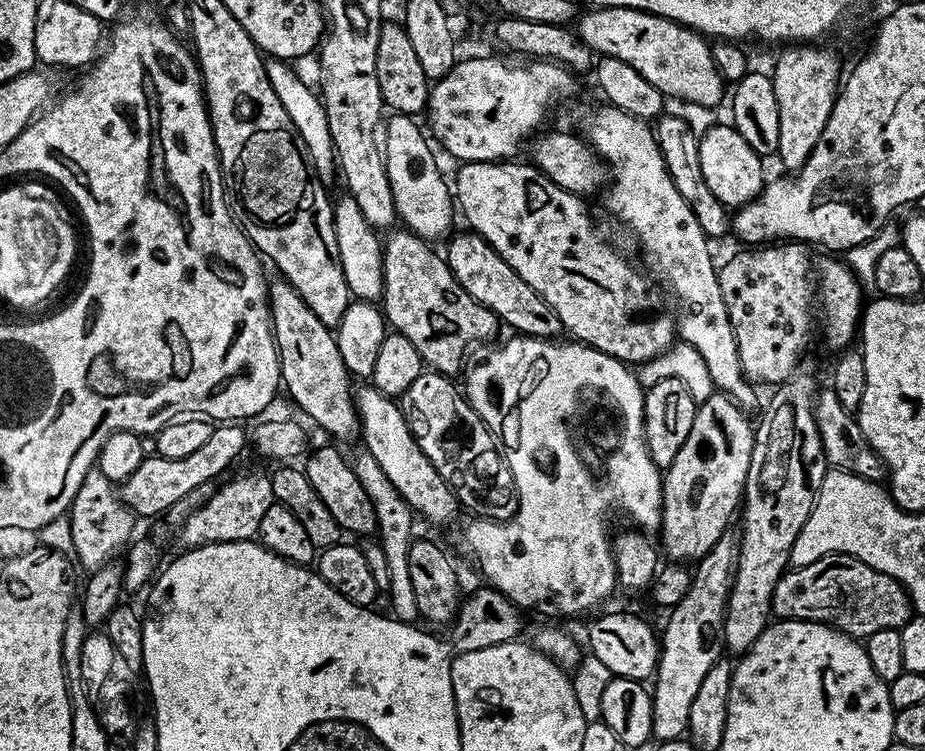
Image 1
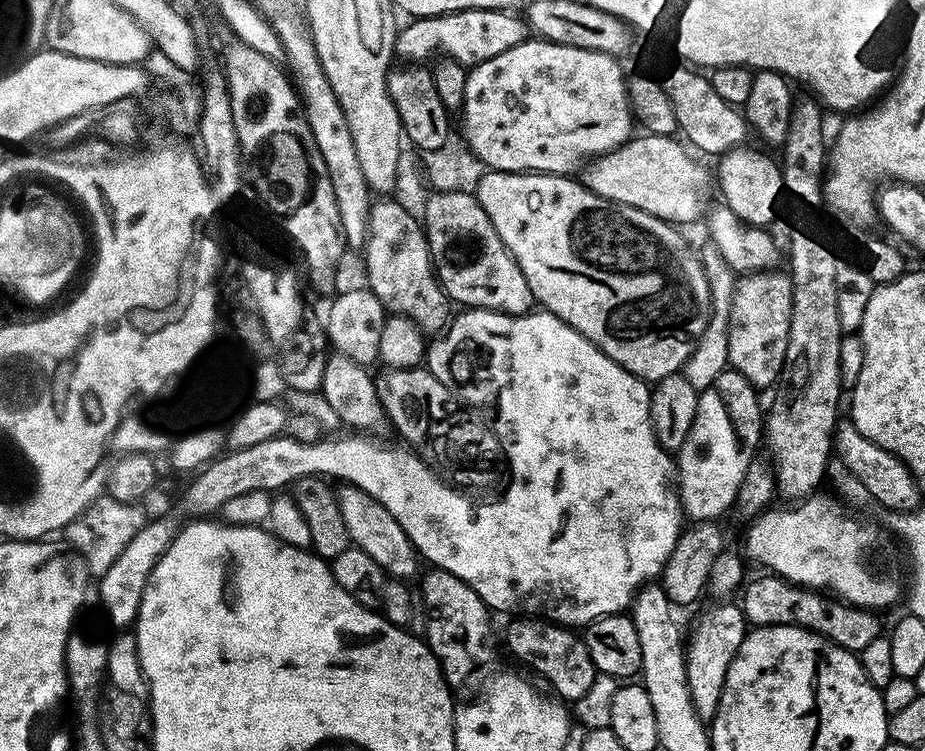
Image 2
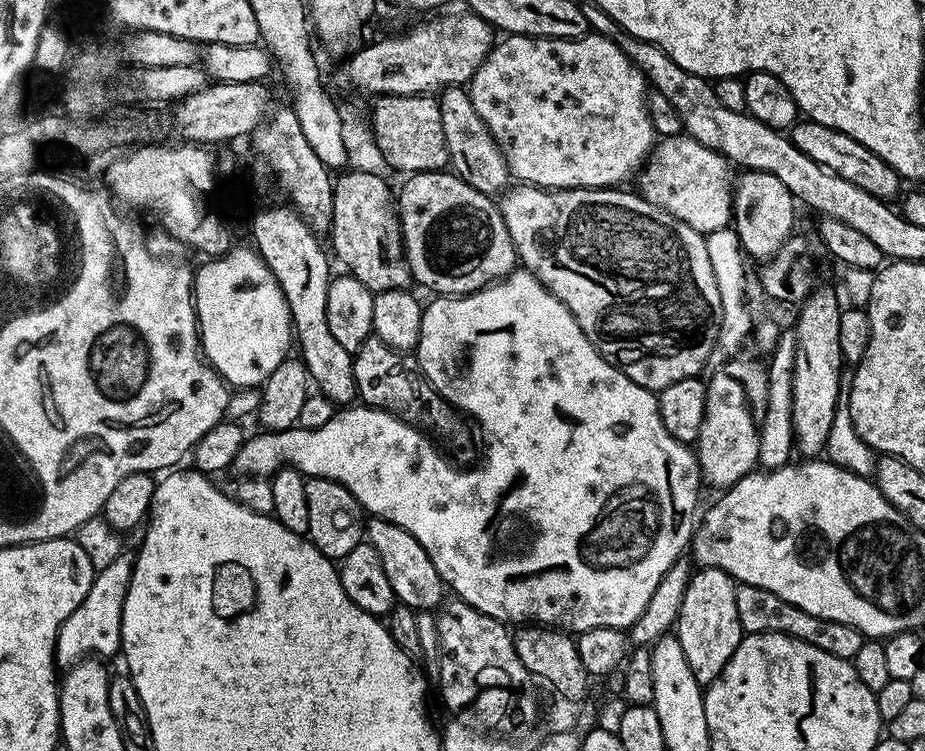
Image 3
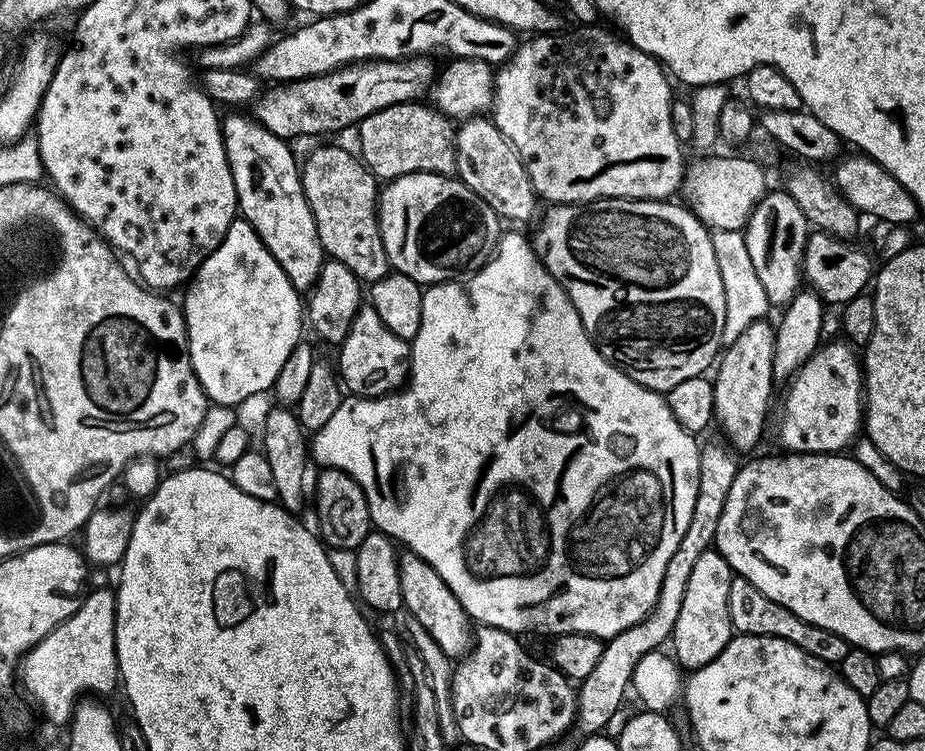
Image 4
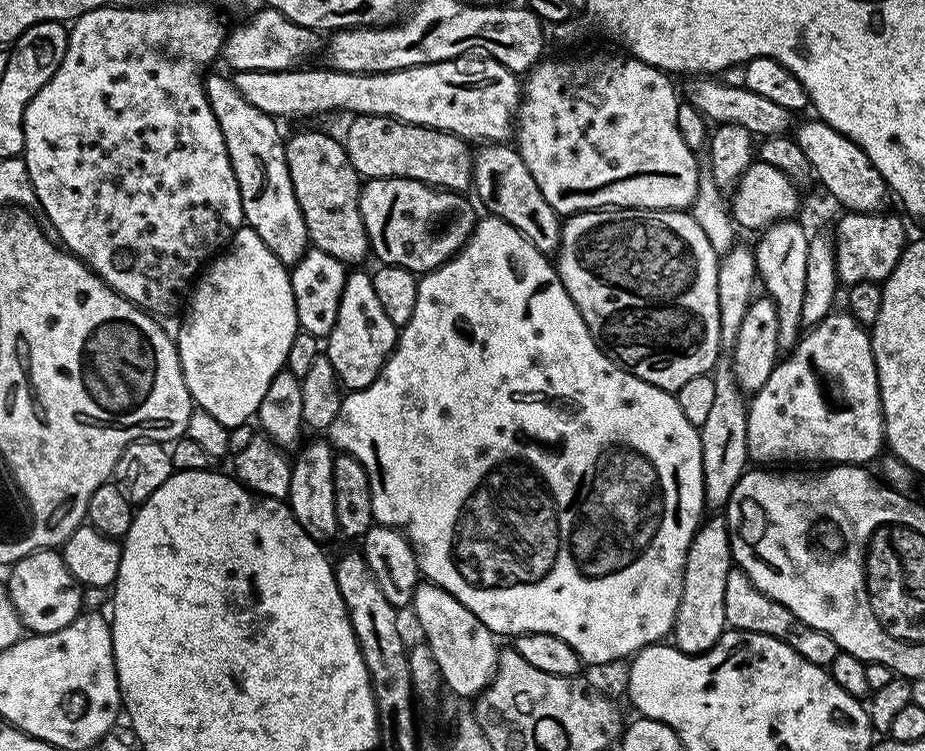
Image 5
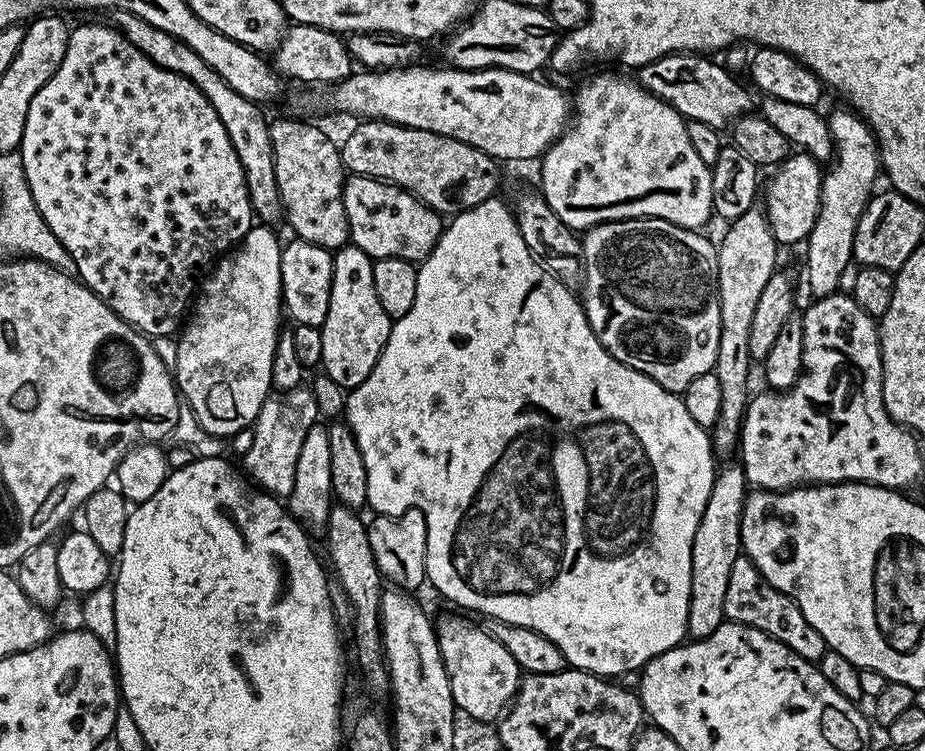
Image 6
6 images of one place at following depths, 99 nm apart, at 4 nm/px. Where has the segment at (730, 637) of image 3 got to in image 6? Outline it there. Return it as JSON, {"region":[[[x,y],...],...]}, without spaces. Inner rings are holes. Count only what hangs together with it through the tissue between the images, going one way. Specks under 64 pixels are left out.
{"region":[[[739,463],[728,464],[719,469],[712,483],[710,498],[698,530],[694,530],[694,546],[690,554],[690,610],[688,611],[688,636],[692,640],[704,640],[720,624],[725,623],[726,585],[730,583],[730,570],[740,555],[740,527],[744,499],[748,497],[750,485],[744,477]]]}

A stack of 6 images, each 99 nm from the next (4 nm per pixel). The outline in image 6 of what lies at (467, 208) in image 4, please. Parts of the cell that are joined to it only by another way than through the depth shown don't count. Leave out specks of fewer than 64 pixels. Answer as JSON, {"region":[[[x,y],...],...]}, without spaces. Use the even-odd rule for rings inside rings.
{"region":[[[349,175],[344,181],[344,205],[351,243],[357,244],[373,261],[382,258],[402,258],[413,262],[424,260],[430,254],[430,250],[434,250],[445,226],[441,213],[423,204],[413,192],[399,188],[397,184],[388,184],[385,180],[376,180],[373,176]]]}

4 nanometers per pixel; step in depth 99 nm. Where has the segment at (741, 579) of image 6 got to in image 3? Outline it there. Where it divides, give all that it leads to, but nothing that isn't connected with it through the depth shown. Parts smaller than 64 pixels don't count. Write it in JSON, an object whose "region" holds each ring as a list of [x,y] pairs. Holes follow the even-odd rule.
{"region":[[[737,583],[734,603],[738,605],[738,622],[745,633],[777,632],[793,636],[795,640],[810,642],[818,646],[818,650],[826,650],[826,654],[834,654],[834,658],[851,660],[858,654],[858,646],[866,637],[857,628],[851,628],[838,622],[828,622],[814,614],[806,614],[798,606],[778,598],[778,594],[770,594],[770,590],[762,590],[758,586]]]}

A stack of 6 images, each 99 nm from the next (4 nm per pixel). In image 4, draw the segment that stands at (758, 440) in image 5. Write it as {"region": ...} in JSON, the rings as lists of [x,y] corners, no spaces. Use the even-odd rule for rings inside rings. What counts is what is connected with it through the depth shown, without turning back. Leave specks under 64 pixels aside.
{"region":[[[840,340],[833,344],[821,343],[815,354],[787,381],[784,413],[780,416],[780,440],[788,452],[840,454],[856,435],[861,435],[864,423],[862,360],[851,343]]]}

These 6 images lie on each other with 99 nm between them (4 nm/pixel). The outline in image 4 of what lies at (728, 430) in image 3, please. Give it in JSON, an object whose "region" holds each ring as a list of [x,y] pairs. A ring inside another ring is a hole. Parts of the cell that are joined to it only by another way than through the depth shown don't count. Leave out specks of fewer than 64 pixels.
{"region":[[[767,319],[754,322],[738,334],[738,338],[733,344],[727,345],[723,349],[722,355],[718,360],[718,367],[714,375],[714,417],[715,423],[720,424],[723,439],[727,440],[729,445],[737,453],[748,452],[760,440],[760,435],[764,432],[764,422],[768,418],[768,403],[772,400],[772,387],[774,381],[772,378],[772,359],[774,358],[774,338],[776,329]]]}

